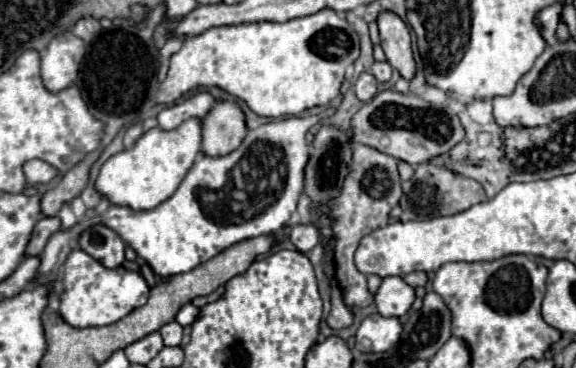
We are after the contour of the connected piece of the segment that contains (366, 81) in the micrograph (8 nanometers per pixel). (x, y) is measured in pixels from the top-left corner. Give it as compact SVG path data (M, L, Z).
M361 73L355 81L355 93L361 101L369 101L377 95L377 79L371 73Z

